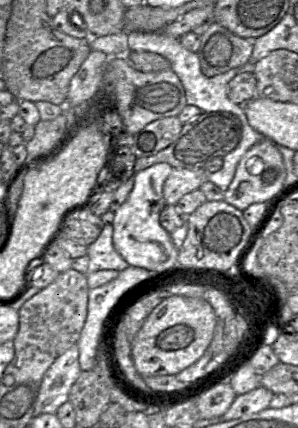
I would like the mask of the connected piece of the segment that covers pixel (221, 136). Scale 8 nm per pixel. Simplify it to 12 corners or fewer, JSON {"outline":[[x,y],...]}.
{"outline":[[202,112],[167,148],[137,158],[135,173],[157,163],[204,169],[242,139],[240,119]]}

